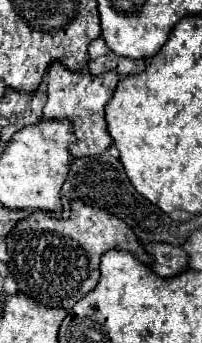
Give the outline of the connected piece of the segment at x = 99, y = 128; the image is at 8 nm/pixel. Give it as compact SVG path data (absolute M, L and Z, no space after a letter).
M53 62L49 68L49 84L47 84L47 104L43 108L45 120L69 120L73 124L73 132L77 142L71 144L69 152L73 158L83 156L99 156L111 144L111 136L105 124L105 104L111 100L119 82L119 74L107 72L103 76L91 76L89 72L71 72L63 68L63 64Z

